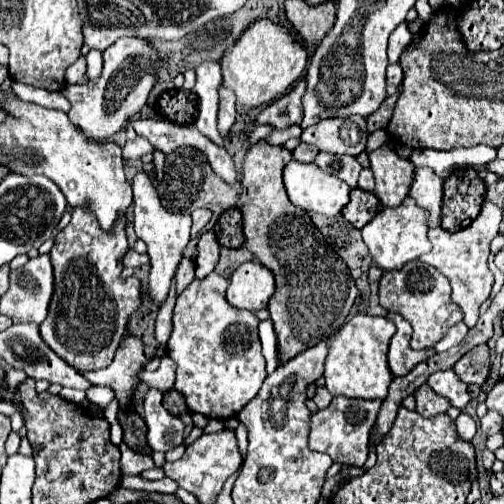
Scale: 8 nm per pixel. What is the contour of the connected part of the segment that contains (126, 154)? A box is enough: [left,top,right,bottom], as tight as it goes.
[122,136,154,160]

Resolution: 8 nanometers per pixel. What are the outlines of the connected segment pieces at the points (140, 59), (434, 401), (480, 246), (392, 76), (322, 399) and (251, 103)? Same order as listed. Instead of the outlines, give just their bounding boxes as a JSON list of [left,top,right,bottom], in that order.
[[61,38,165,140],[415,384,451,418],[421,200,501,328],[387,64,403,86],[313,386,331,408],[221,18,307,108]]

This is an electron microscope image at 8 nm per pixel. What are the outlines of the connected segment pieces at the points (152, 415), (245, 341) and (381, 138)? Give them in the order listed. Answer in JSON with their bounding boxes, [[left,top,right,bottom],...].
[[145,390,185,452],[167,272,265,420],[366,129,389,153]]

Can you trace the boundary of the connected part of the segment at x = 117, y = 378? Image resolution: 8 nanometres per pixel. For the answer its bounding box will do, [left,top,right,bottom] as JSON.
[81,332,147,412]

